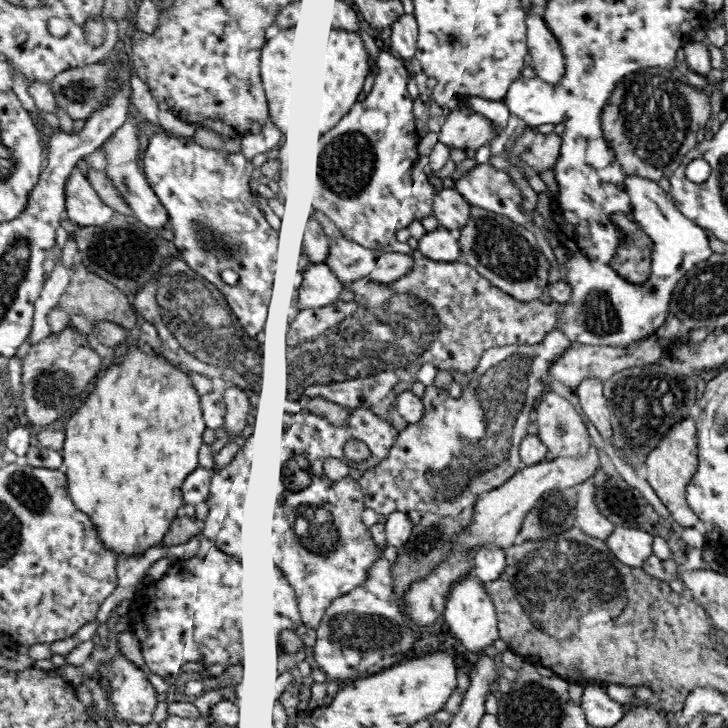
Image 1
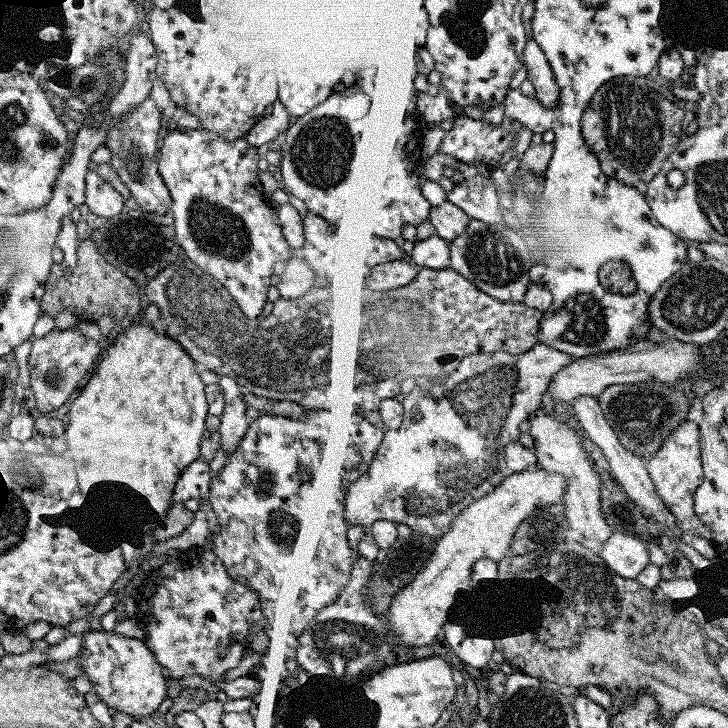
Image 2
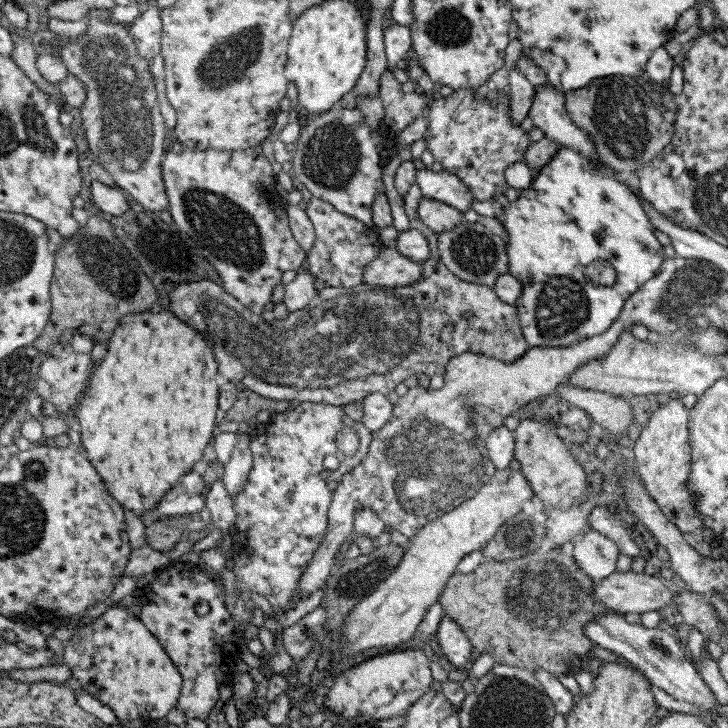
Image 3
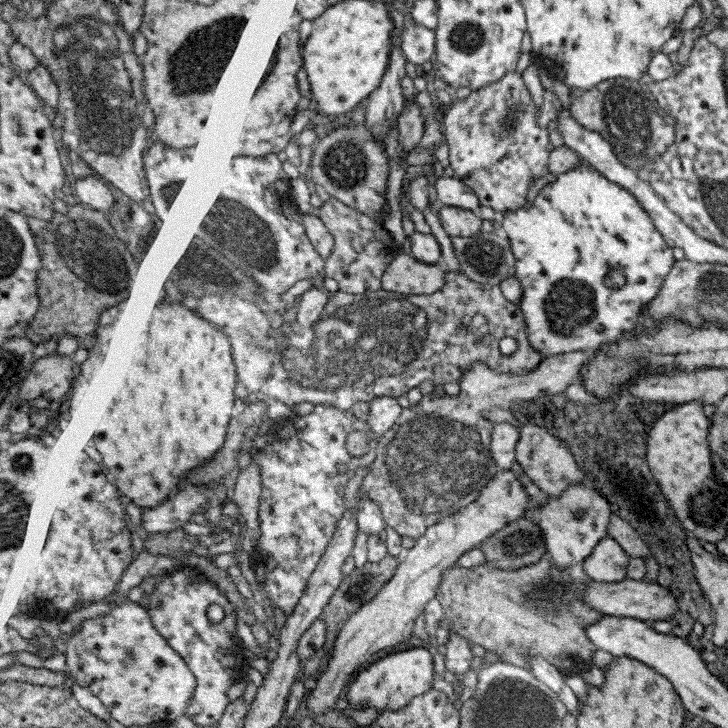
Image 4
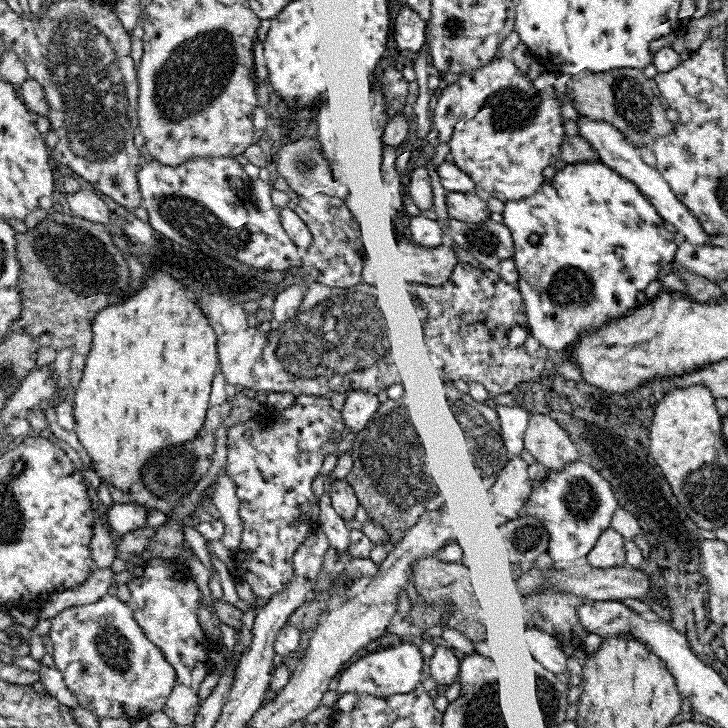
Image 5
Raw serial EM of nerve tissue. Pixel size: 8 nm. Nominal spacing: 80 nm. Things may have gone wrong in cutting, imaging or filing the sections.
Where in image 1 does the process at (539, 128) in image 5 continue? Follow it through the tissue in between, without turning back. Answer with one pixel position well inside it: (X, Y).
(465, 130)

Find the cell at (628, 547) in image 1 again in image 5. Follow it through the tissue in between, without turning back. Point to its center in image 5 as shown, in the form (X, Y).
(609, 553)

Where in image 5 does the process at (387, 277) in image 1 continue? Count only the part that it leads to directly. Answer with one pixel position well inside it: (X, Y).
(408, 263)

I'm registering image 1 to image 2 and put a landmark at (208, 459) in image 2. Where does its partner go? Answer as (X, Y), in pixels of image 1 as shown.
(204, 470)

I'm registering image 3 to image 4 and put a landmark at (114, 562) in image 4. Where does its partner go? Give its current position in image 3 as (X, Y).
(105, 558)

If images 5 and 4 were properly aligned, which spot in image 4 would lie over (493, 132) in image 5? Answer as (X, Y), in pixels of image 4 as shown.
(488, 146)

